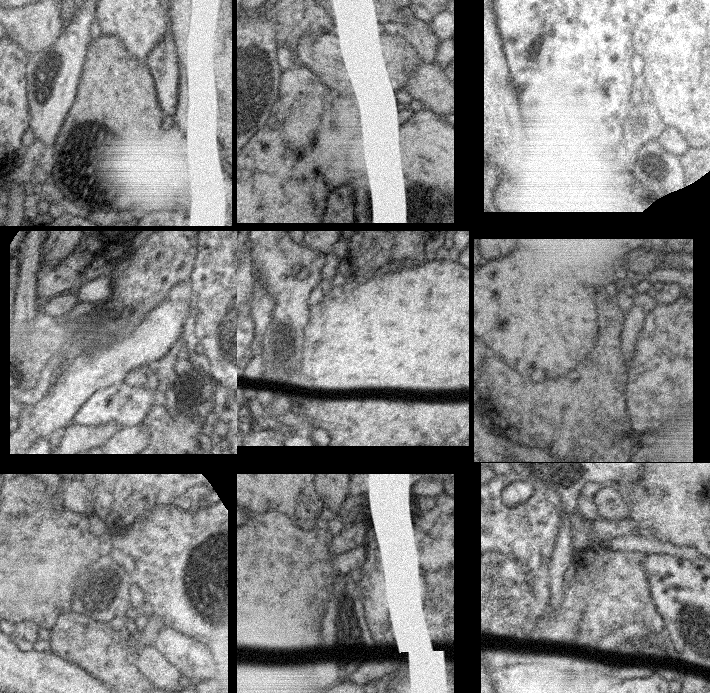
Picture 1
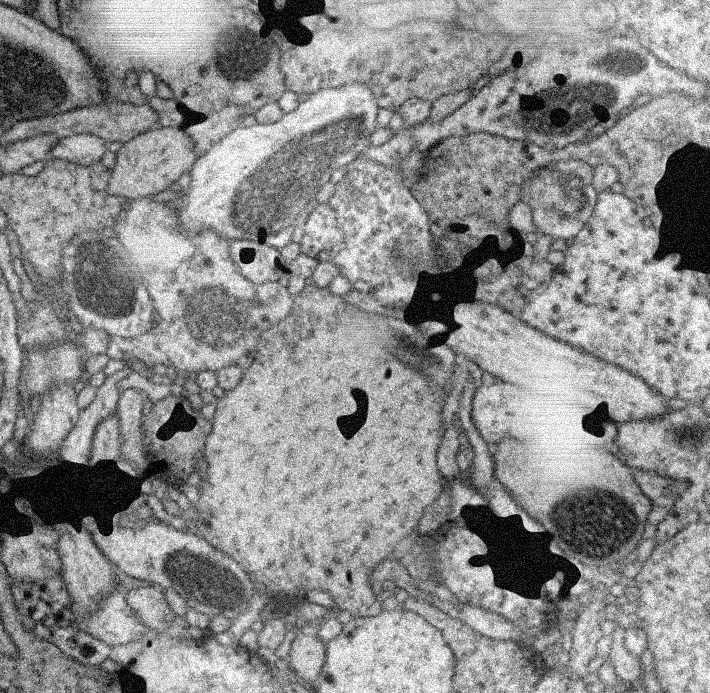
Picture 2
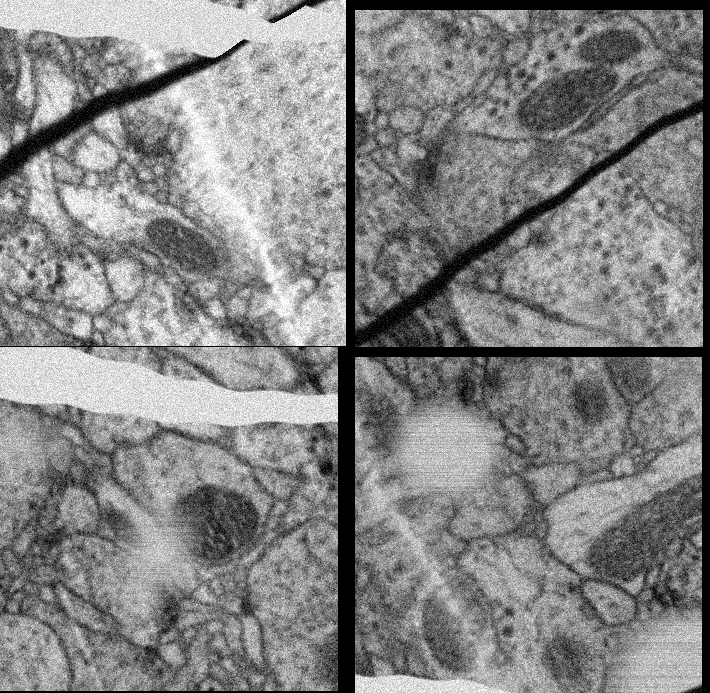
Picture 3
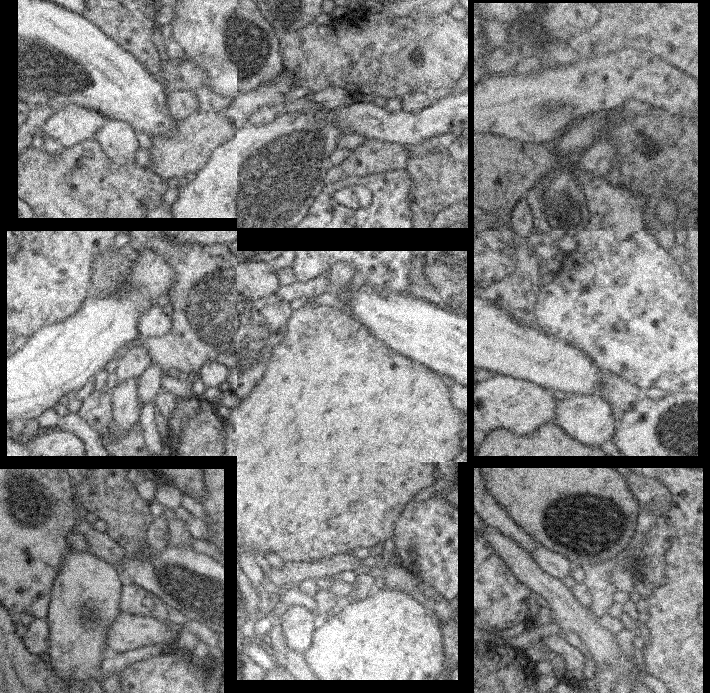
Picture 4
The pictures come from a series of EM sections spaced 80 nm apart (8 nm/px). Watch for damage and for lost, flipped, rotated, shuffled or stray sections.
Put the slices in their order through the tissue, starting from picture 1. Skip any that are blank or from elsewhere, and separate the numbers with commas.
1, 3, 2, 4

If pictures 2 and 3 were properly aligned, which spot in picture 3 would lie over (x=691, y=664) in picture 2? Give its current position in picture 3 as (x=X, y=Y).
(x=310, y=664)

